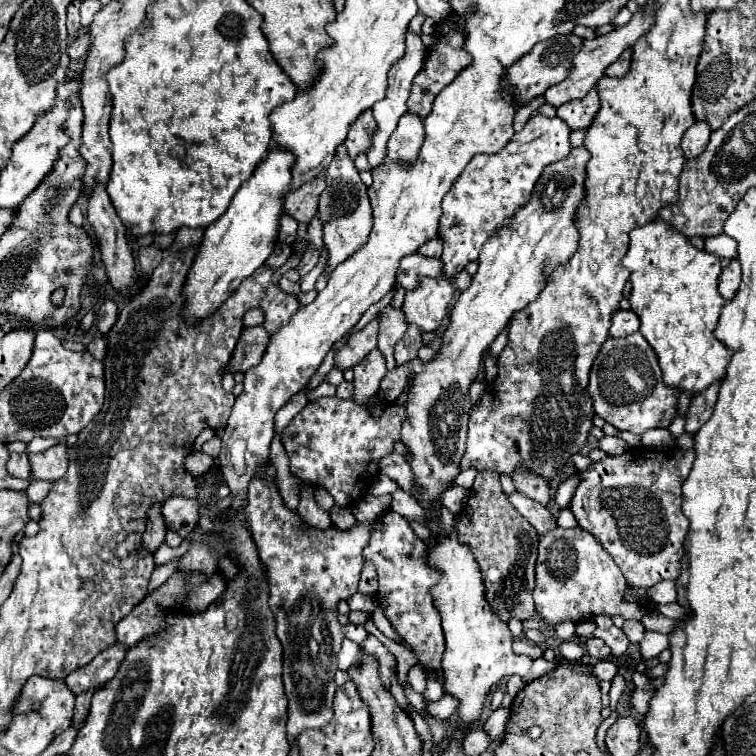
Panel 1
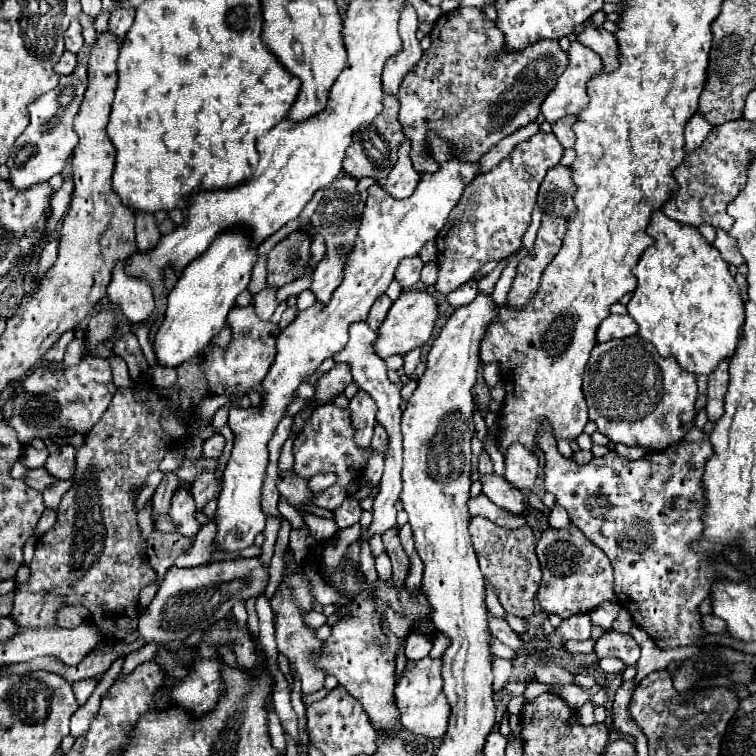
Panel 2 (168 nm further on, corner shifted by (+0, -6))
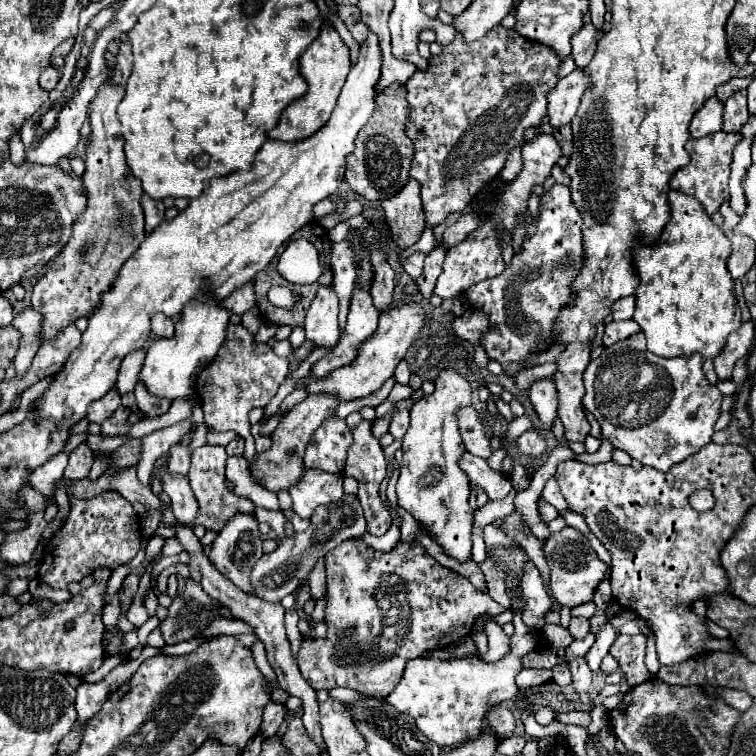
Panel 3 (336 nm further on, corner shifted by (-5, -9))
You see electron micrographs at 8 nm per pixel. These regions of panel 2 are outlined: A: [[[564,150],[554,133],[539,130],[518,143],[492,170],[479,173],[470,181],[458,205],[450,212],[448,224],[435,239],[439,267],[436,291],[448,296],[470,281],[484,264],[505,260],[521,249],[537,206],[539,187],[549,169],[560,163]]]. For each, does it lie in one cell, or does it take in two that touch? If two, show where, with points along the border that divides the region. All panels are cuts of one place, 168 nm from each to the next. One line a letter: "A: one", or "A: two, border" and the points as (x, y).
A: one

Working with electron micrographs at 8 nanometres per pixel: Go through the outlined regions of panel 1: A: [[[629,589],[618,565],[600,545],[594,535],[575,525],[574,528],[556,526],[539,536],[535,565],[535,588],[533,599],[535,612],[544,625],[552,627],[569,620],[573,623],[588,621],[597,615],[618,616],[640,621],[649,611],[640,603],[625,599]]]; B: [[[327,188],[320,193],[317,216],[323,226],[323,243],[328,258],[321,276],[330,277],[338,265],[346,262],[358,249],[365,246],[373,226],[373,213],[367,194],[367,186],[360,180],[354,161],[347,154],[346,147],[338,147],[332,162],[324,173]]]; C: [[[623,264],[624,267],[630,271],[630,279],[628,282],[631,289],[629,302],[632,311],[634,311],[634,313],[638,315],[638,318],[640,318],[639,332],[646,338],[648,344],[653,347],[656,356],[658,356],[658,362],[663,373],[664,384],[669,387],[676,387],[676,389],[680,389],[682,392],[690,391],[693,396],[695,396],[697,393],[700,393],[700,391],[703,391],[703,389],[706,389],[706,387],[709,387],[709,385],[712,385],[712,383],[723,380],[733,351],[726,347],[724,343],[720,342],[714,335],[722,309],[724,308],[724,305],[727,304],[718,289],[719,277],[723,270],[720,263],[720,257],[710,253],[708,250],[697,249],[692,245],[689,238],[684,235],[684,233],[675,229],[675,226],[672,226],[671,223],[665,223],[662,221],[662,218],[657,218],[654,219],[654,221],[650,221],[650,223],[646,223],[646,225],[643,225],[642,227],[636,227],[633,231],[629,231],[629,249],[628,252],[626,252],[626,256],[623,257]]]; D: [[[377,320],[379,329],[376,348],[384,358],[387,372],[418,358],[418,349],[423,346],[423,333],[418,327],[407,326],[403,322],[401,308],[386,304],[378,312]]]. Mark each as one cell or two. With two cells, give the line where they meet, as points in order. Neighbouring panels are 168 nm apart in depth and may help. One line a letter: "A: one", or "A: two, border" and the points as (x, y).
A: one
B: one
C: one
D: two, border (409, 326), (393, 345), (392, 356), (397, 365)

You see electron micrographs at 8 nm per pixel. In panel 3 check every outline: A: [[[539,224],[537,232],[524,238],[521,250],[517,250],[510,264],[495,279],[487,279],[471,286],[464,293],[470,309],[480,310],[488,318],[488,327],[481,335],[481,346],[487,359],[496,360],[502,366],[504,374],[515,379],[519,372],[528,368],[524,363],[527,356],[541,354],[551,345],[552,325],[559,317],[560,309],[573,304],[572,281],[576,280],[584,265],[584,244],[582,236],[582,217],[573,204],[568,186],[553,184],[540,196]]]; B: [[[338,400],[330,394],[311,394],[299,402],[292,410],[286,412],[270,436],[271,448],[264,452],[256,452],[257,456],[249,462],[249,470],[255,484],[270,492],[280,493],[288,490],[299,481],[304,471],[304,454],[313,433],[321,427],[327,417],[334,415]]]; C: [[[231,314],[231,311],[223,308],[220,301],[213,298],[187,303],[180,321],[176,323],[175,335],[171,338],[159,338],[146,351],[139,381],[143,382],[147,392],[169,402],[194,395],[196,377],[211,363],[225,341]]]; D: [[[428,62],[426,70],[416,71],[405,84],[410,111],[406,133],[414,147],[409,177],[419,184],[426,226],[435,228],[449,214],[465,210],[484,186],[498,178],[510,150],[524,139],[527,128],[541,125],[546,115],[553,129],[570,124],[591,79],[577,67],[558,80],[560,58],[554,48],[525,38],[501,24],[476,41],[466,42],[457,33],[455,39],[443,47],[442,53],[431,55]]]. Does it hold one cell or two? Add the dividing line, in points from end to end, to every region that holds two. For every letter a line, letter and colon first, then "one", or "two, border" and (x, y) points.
A: one
B: one
C: one
D: two, border (558, 80), (547, 95), (547, 114)

